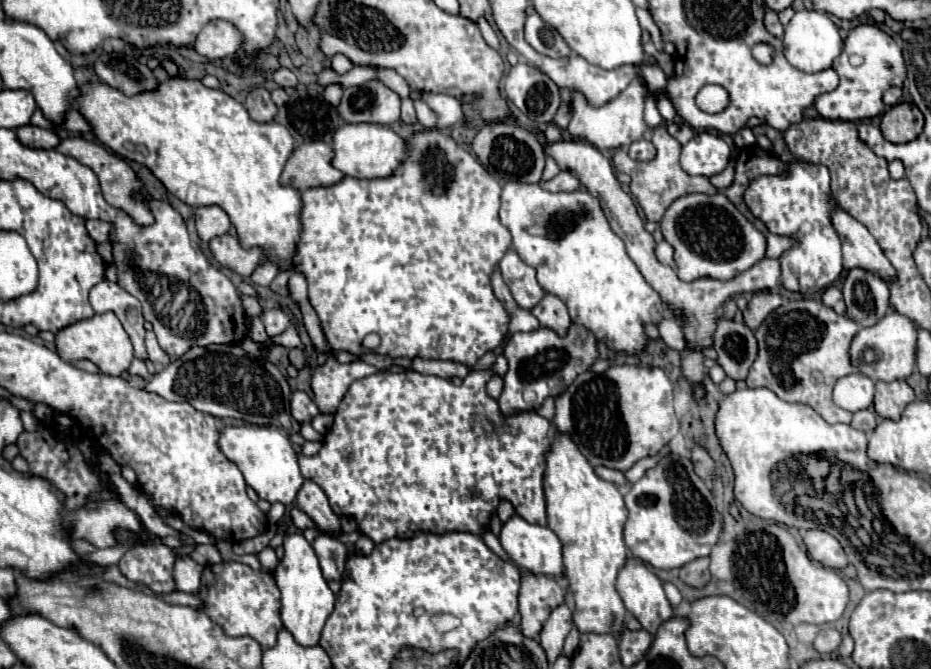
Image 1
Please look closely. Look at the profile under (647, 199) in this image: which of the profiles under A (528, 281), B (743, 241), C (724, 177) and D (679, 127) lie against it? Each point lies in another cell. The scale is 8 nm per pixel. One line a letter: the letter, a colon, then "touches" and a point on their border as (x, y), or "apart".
A: apart
B: touches (686, 195)
C: touches (713, 185)
D: touches (672, 135)

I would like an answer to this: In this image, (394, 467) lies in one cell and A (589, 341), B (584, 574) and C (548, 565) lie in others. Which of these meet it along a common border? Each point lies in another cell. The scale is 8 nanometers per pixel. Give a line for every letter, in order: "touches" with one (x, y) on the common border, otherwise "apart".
A: touches (510, 413)
B: touches (542, 479)
C: touches (528, 521)

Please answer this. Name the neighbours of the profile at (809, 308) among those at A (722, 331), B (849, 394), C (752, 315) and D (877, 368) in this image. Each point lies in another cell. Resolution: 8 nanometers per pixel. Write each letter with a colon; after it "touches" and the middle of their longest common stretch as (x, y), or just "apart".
A: touches (756, 355)
B: touches (832, 394)
C: touches (769, 314)
D: touches (849, 349)

